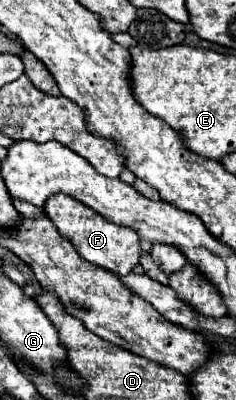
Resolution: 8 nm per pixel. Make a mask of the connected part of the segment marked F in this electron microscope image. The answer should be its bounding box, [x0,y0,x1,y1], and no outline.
[44,195,140,275]

